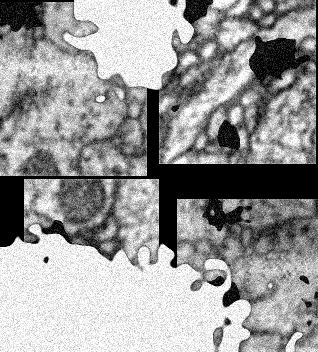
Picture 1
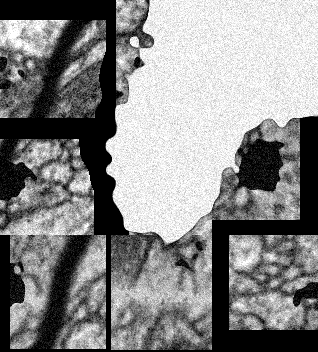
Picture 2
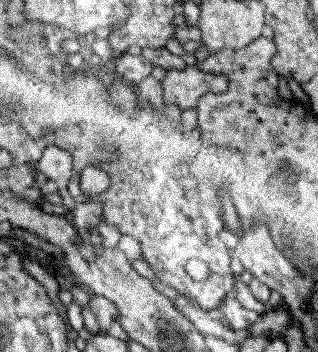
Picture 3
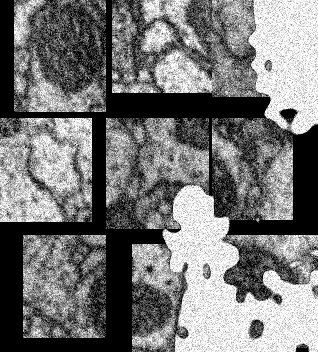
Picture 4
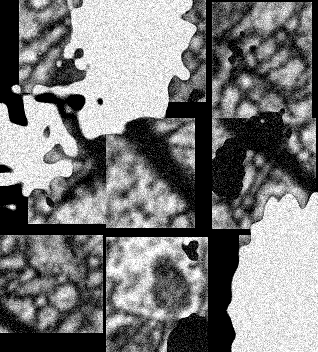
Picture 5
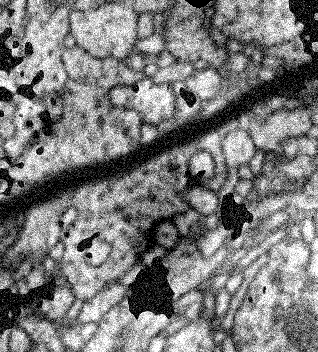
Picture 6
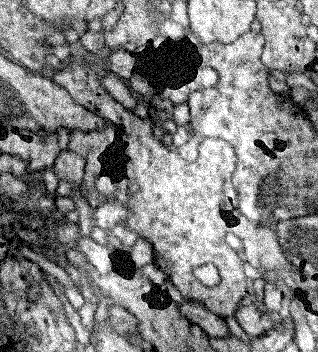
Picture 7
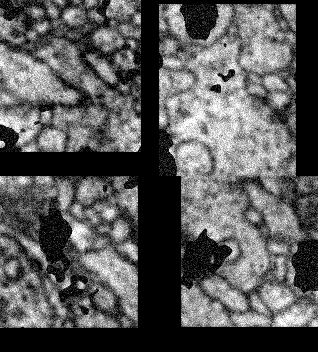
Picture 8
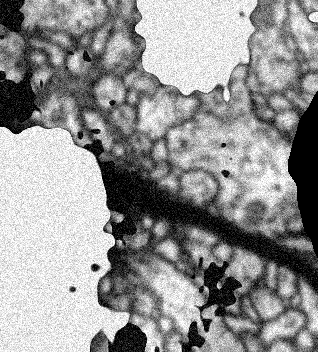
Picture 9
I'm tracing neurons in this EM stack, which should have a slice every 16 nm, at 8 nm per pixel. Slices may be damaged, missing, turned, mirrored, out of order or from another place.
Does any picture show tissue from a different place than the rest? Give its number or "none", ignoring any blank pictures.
4

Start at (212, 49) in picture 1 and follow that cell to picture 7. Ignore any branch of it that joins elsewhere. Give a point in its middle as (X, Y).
(127, 238)

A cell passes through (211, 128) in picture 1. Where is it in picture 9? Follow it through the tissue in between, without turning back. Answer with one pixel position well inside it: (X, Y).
(143, 301)

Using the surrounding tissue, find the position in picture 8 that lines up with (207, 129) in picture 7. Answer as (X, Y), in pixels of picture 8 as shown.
(184, 133)

